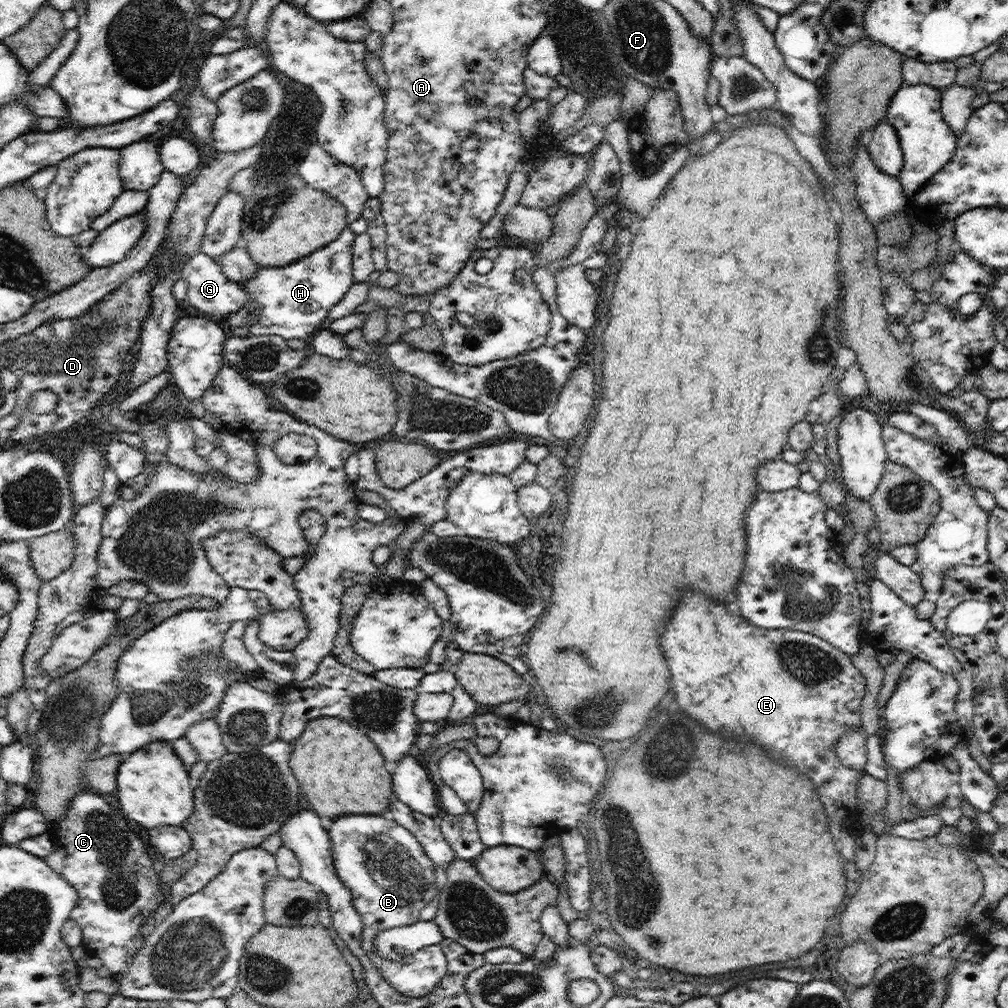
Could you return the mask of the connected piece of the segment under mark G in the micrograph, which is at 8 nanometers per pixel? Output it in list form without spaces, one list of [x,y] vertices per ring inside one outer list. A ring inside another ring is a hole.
[[[199,252],[187,260],[181,270],[181,278],[189,284],[186,299],[191,306],[215,319],[231,315],[251,301],[251,296],[245,293],[243,285],[230,280],[223,273],[220,263],[206,253]]]

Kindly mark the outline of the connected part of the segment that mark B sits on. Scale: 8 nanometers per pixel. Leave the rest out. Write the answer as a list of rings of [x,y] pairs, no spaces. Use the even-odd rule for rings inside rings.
[[[342,816],[332,822],[328,832],[334,866],[340,880],[351,890],[352,906],[362,918],[362,950],[375,959],[374,939],[378,933],[420,921],[422,908],[439,890],[435,864],[409,830],[382,816]]]

